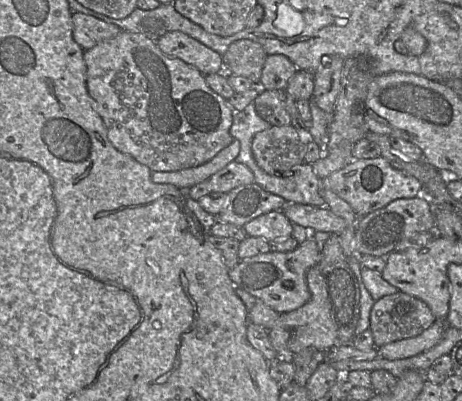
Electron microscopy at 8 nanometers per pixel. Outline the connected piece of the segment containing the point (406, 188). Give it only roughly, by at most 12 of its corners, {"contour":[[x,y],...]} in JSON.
{"contour":[[383,157],[322,178],[357,216],[423,196],[417,178]]}

